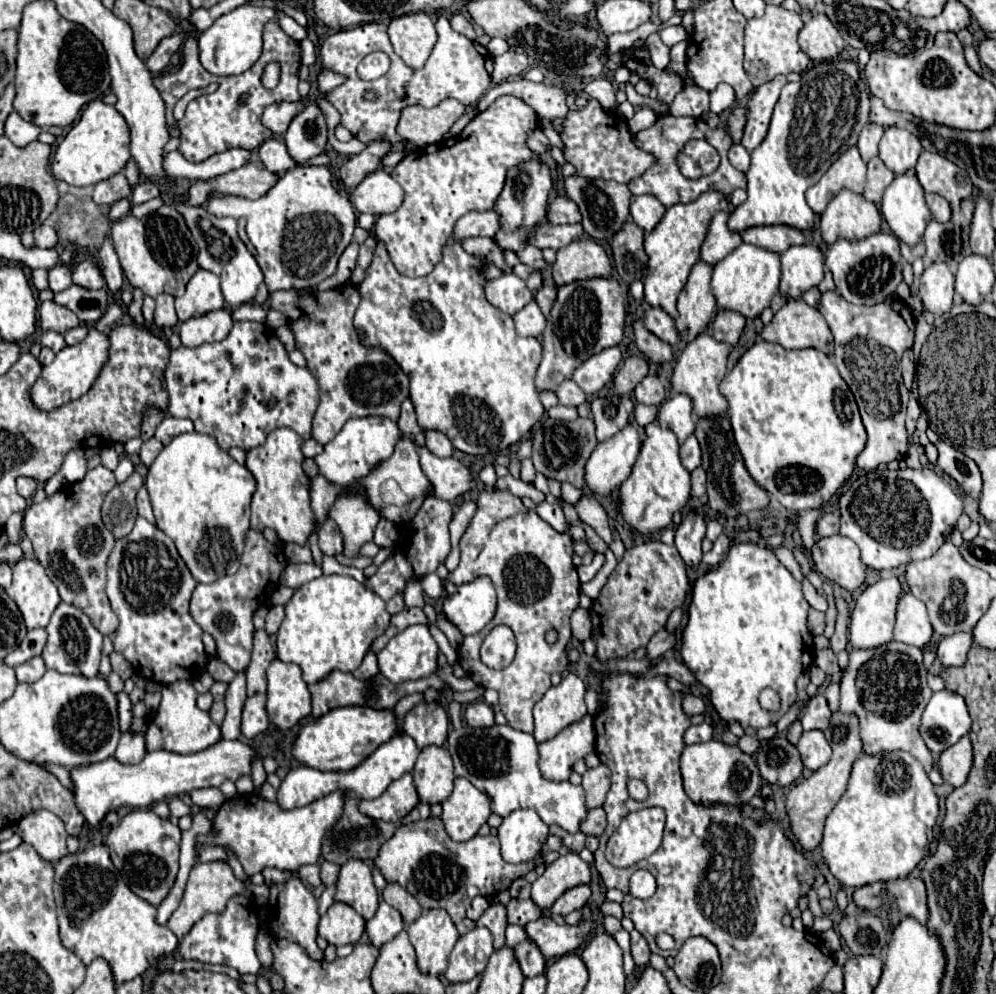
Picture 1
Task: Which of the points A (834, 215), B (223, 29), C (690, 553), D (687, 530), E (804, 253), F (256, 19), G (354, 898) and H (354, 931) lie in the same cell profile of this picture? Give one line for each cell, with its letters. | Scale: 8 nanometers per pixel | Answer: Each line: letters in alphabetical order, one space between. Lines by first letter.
A
B F
C D
E
G
H

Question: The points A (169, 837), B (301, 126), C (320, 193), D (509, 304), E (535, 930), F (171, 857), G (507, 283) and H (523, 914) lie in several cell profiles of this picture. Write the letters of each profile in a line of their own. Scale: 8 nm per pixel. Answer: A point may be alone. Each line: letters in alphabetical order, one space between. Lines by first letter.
A F
B
C
D G
E
H

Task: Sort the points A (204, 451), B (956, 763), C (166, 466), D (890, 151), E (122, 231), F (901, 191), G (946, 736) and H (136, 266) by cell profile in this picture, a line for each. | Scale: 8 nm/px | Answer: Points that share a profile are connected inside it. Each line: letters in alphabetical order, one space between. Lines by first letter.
A C
B
D
E H
F
G

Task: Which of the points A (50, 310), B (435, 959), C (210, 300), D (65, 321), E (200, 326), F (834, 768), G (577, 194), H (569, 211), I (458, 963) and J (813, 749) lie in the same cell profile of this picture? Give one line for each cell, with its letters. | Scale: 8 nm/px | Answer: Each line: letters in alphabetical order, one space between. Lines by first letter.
A D
B
C
E
F
G
H
I
J

